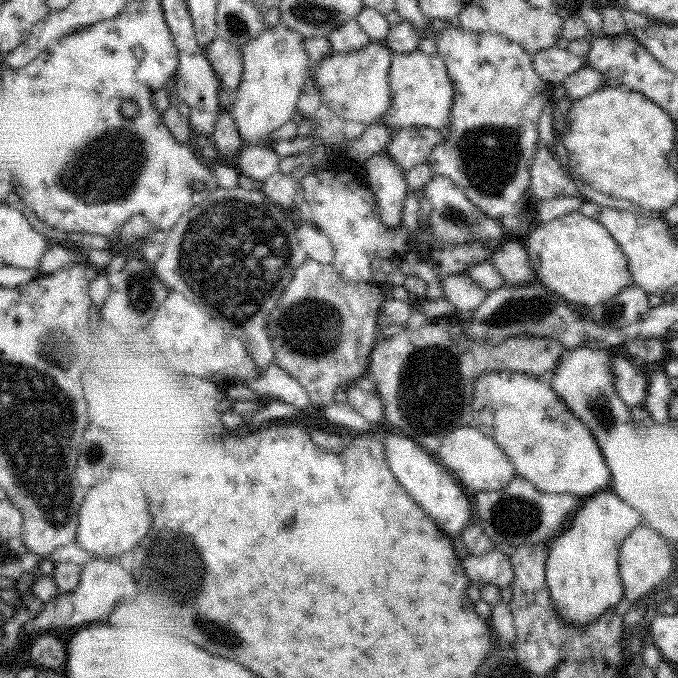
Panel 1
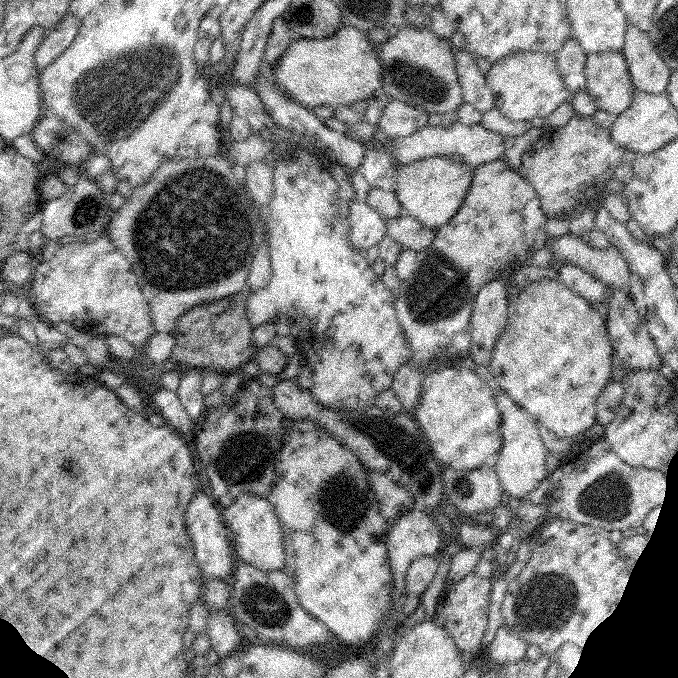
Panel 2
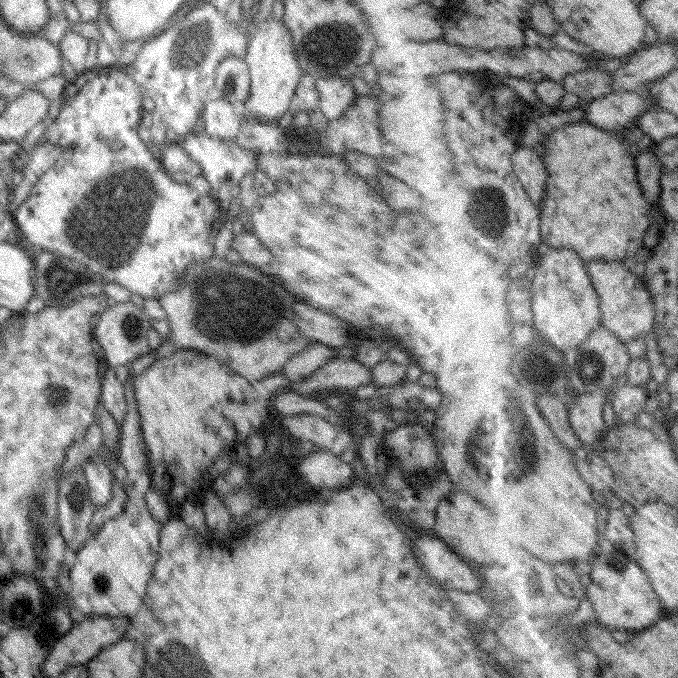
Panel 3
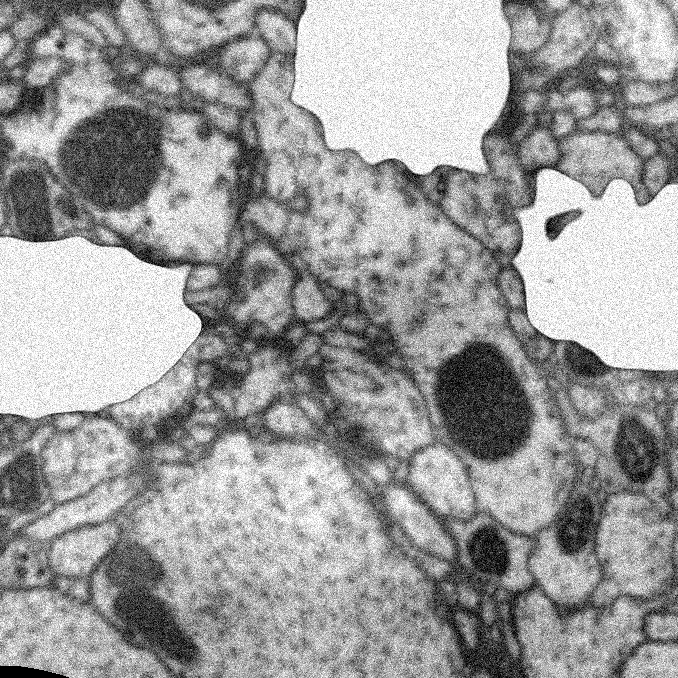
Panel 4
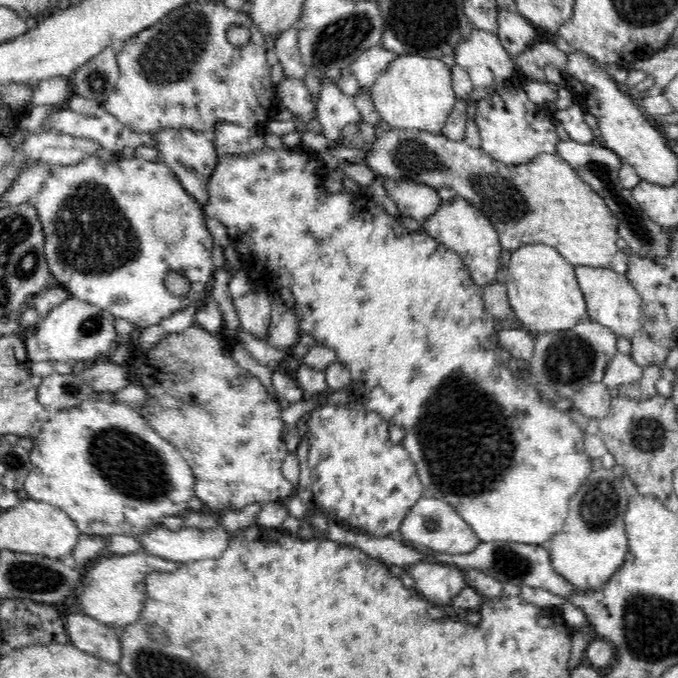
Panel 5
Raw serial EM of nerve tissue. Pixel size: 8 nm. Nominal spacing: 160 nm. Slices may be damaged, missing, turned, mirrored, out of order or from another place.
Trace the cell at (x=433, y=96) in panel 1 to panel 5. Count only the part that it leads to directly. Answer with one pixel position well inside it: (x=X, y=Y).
(x=416, y=92)

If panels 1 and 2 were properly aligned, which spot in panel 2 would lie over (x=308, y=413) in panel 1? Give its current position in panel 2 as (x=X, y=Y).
(x=151, y=392)

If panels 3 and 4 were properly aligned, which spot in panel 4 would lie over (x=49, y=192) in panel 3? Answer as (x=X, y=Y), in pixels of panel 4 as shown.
(x=29, y=121)

